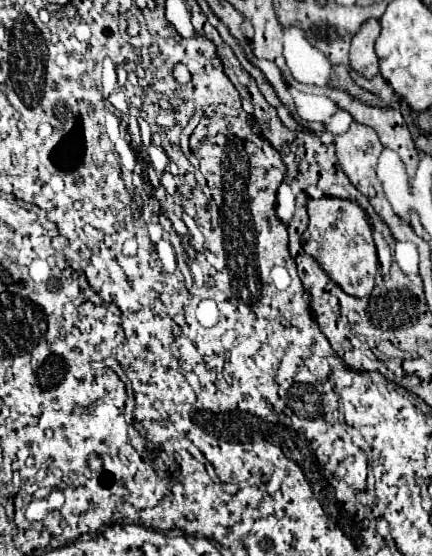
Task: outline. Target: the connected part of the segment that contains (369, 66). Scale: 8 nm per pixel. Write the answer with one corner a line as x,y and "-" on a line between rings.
369,19
351,41
351,67
365,79
373,79
375,75
379,75
379,61
375,55
379,29
379,21

